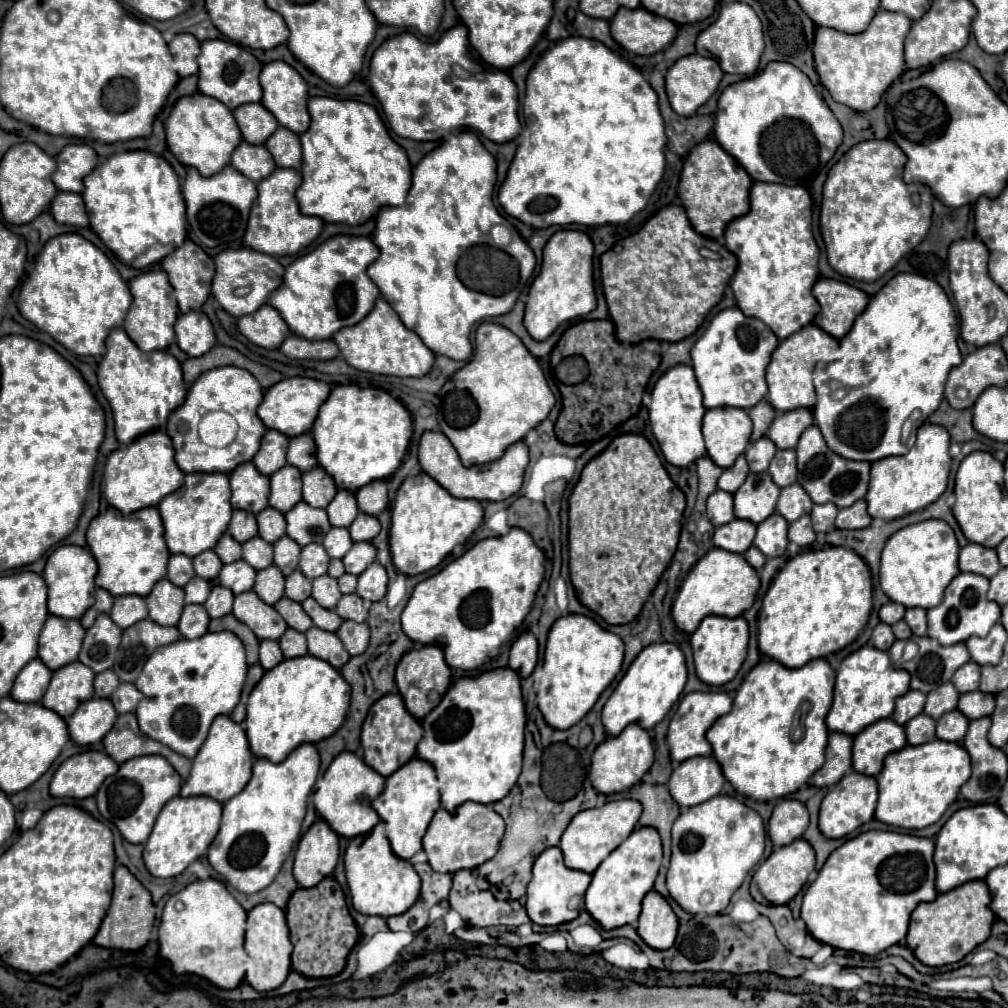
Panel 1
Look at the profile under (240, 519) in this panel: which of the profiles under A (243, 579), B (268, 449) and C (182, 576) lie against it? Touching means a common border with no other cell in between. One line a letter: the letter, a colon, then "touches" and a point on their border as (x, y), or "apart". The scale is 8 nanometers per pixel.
A: apart
B: apart
C: apart

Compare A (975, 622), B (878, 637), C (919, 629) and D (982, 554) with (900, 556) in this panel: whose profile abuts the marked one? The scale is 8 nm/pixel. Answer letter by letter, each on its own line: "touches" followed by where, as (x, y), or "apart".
A: touches (944, 592)
B: apart
C: touches (916, 607)
D: touches (957, 560)

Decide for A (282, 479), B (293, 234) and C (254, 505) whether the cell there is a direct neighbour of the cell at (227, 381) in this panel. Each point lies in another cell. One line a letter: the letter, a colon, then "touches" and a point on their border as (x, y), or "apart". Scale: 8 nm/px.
A: apart
B: apart
C: touches (239, 465)

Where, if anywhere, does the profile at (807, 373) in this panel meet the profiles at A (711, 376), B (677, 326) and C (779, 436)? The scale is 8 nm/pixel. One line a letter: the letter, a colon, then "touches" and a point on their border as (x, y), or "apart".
A: touches (766, 368)
B: apart
C: touches (797, 409)

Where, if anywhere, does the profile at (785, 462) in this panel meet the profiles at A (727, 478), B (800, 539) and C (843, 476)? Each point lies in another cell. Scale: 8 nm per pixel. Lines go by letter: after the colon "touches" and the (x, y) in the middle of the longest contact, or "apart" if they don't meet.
A: apart
B: apart
C: touches (796, 465)

